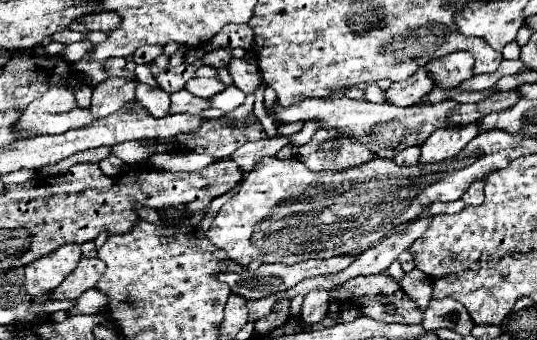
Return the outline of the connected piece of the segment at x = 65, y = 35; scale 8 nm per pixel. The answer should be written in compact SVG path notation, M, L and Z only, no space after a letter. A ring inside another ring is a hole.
M62 29L58 33L52 35L52 41L58 41L58 43L64 43L64 45L70 45L74 41L80 41L84 35L80 32L70 31L70 29Z

